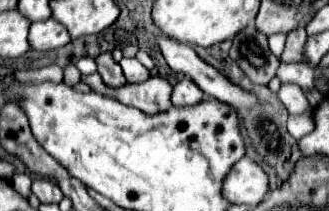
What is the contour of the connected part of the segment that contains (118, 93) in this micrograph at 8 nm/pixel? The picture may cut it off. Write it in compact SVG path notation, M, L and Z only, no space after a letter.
M99 73L82 75L81 81L95 93L113 97L123 105L133 105L145 113L159 113L171 107L171 83L159 75L149 77L143 83L125 83L121 87L109 87L103 83Z

